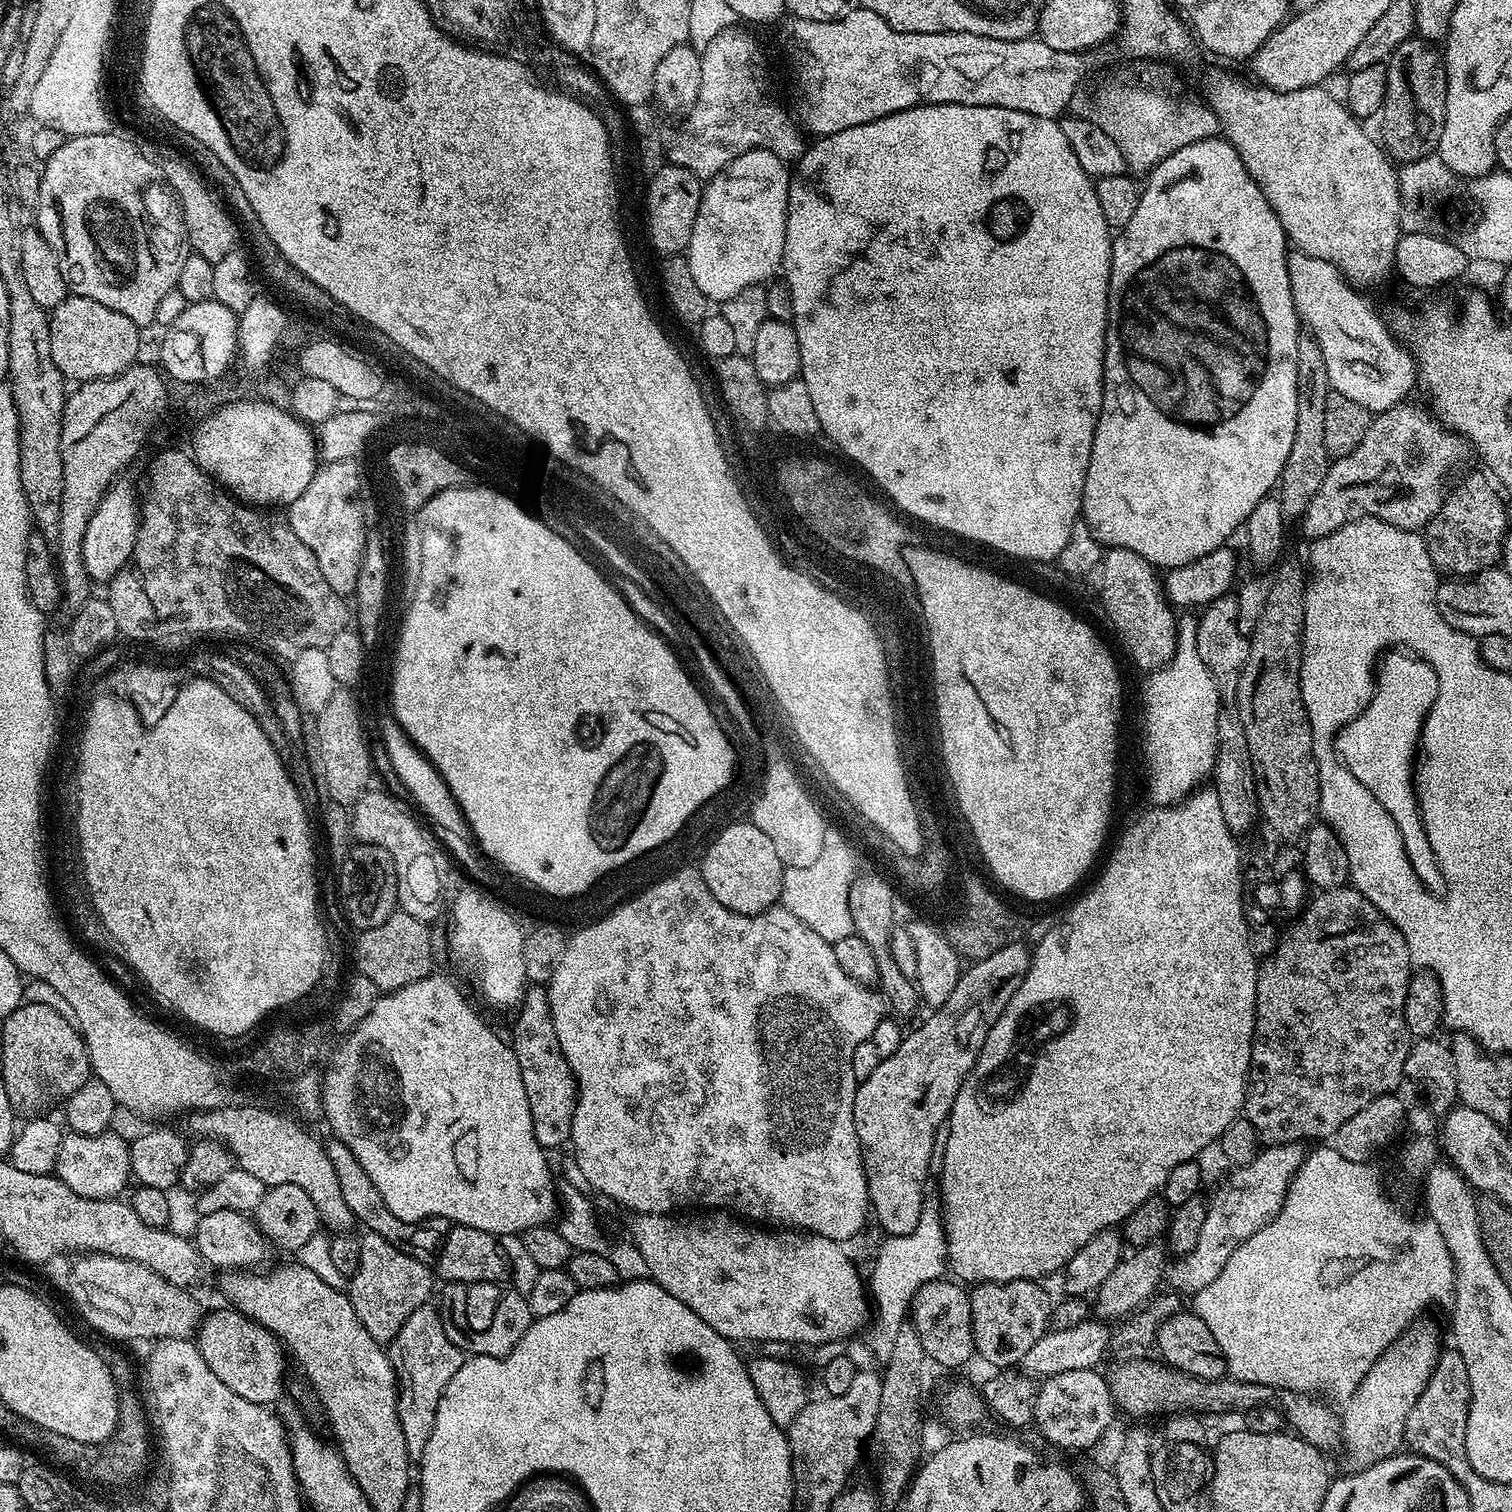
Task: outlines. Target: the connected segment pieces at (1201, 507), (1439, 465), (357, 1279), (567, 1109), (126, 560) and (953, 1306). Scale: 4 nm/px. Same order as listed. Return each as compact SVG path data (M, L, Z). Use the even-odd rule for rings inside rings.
M1213 138L1194 142L1190 146L1184 146L1174 154L1170 154L1162 162L1158 162L1151 172L1147 173L1148 185L1143 185L1138 207L1134 210L1134 218L1126 222L1126 226L1115 233L1112 241L1112 261L1110 262L1110 282L1108 283L1108 333L1104 339L1104 393L1102 394L1102 406L1098 426L1094 430L1094 446L1090 450L1090 466L1086 470L1086 486L1082 498L1082 521L1088 527L1101 546L1108 548L1125 548L1134 550L1134 554L1142 554L1146 562L1150 562L1157 570L1171 570L1181 568L1214 550L1225 547L1228 540L1235 532L1239 533L1243 524L1250 518L1250 510L1258 506L1279 485L1282 466L1286 466L1286 457L1290 454L1290 446L1294 443L1294 422L1298 418L1298 367L1295 360L1298 358L1298 344L1302 333L1300 317L1296 314L1294 298L1290 294L1290 274L1288 273L1288 254L1290 241L1284 235L1282 222L1278 222L1278 214L1266 202L1258 182L1250 178L1238 150L1230 141L1223 138Z
M1401 402L1379 413L1370 430L1366 430L1366 438L1350 454L1335 457L1329 463L1318 494L1310 498L1310 506L1306 506L1298 521L1309 541L1362 516L1373 516L1411 532L1427 529L1436 517L1444 504L1444 483L1452 468L1470 456L1470 445L1463 436L1441 424L1429 409L1427 412L1420 404L1408 403Z
M368 1232L359 1237L362 1258L358 1258L358 1270L350 1277L350 1295L354 1314L358 1314L358 1322L362 1322L362 1326L366 1326L370 1338L374 1338L381 1346L391 1344L393 1338L398 1334L398 1330L402 1330L406 1318L410 1318L410 1314L414 1314L414 1310L418 1310L423 1304L427 1304L433 1299L432 1276L434 1280L433 1269L429 1265L428 1269L421 1257L405 1250L399 1243L393 1242L391 1239L388 1241L386 1237L387 1235L378 1232Z
M529 987L518 1005L516 1014L516 1025L512 1028L510 1043L518 1058L518 1070L522 1070L522 1086L526 1086L526 1098L530 1102L534 1138L538 1138L545 1150L560 1148L563 1144L565 1147L572 1139L578 1089L554 1034L547 991L543 987Z
M122 482L112 484L90 518L82 541L82 558L92 582L112 580L123 568L129 567L132 551L136 545L136 530L139 527L137 493L135 496L128 484L122 484Z
M952 1278L927 1281L912 1298L910 1322L915 1326L927 1359L944 1368L960 1368L976 1352L972 1329L972 1297L963 1283Z

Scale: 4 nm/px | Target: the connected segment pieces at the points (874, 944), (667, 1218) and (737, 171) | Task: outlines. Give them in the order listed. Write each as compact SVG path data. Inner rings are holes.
M861 871L857 873L851 882L850 906L853 931L870 946L877 962L879 978L877 985L881 995L884 996L887 1005L892 1008L897 1017L912 1015L920 1007L919 992L915 981L902 973L902 970L894 963L893 954L890 953L890 938L895 927L894 921L894 896L889 884L878 875Z
M645 1212L635 1217L636 1221L632 1224L631 1243L636 1245L637 1250L646 1258L648 1276L661 1284L666 1291L674 1294L678 1302L690 1306L702 1322L707 1322L709 1326L714 1326L718 1334L722 1334L727 1340L741 1342L740 1340L777 1340L786 1342L789 1346L796 1344L828 1344L831 1340L844 1340L847 1336L852 1336L861 1331L870 1320L870 1296L866 1291L865 1277L860 1277L860 1272L856 1269L854 1261L848 1257L848 1252L843 1243L839 1240L831 1240L825 1236L819 1236L813 1232L801 1232L799 1230L769 1230L764 1226L753 1226L740 1218L733 1218L728 1214L700 1214L697 1220L683 1220L680 1214L650 1214Z
M755 148L734 158L734 162L725 166L724 171L703 185L698 218L694 218L694 230L690 234L686 259L690 274L694 274L694 283L710 302L734 298L738 290L764 284L777 275L784 259L789 179L790 168L785 161L778 159L772 152L767 152L765 148Z

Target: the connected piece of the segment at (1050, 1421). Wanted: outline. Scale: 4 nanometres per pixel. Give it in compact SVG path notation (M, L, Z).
M1097 1369L1066 1371L1045 1377L1037 1387L1035 1418L1041 1434L1052 1444L1072 1450L1093 1449L1108 1427L1113 1425L1116 1407L1107 1379Z

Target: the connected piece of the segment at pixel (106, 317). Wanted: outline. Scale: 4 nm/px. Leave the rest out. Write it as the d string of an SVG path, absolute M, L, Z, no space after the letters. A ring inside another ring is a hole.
M70 294L58 307L51 309L48 325L50 358L54 358L54 366L58 366L65 381L110 379L137 363L141 329L130 322L126 314L118 314L118 310L102 306L102 302L94 302L94 298Z

